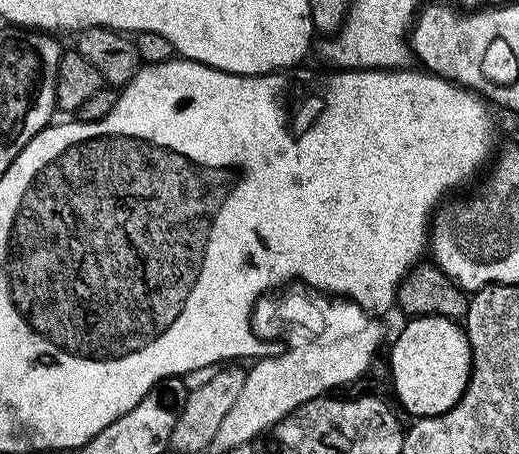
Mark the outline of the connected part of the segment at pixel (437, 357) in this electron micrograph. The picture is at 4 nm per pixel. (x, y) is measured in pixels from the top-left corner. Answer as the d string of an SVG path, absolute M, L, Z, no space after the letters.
M415 317L398 333L390 349L390 377L394 380L394 393L398 401L411 413L411 418L435 417L448 411L464 395L470 378L470 344L465 328L448 317Z

